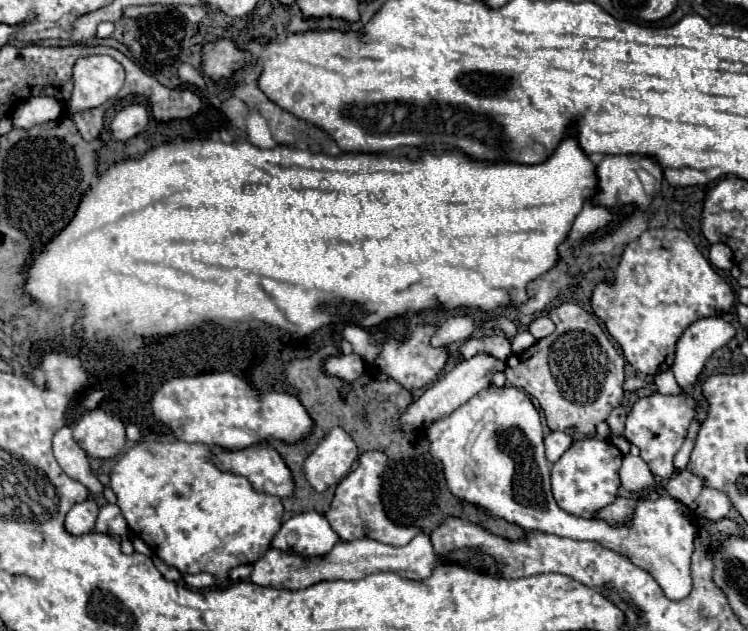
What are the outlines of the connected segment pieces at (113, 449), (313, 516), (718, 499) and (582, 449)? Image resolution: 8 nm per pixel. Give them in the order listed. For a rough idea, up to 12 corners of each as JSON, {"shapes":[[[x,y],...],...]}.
{"shapes":[[[86,412],[74,440],[92,458],[114,458],[126,434],[118,416]],[[322,514],[282,524],[272,548],[300,556],[330,552],[338,536]],[[704,488],[688,508],[694,516],[718,520],[732,500],[722,490]],[[574,442],[552,464],[558,506],[580,518],[618,496],[622,452]]]}

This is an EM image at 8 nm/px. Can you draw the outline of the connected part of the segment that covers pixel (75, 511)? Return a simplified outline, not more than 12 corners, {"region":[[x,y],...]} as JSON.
{"region":[[94,500],[74,504],[66,514],[70,534],[94,530],[98,504]]}

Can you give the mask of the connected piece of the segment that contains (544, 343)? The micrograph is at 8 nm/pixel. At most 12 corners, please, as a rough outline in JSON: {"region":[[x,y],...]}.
{"region":[[574,302],[506,360],[550,430],[596,434],[624,402],[624,358]]}

